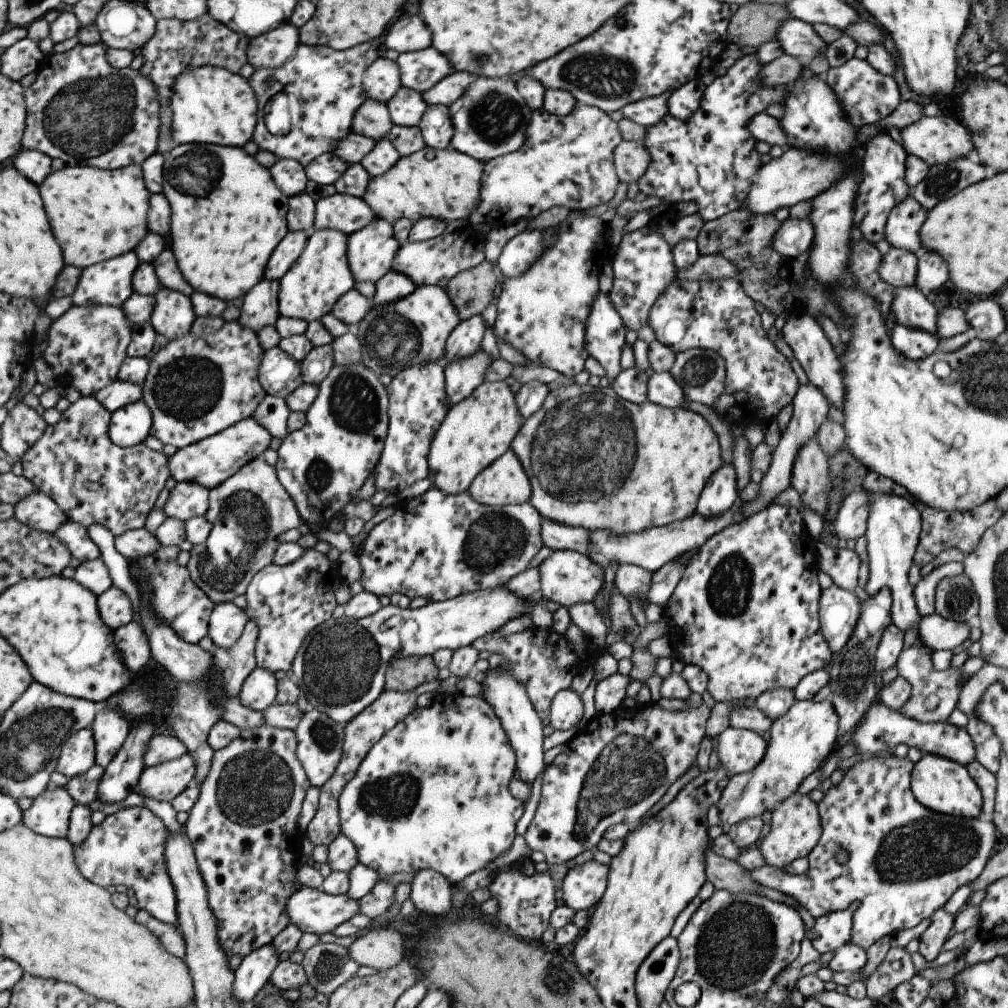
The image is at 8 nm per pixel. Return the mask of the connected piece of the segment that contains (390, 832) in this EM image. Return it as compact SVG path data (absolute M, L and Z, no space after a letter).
M459 692L451 695L437 696L427 707L415 707L403 720L400 720L392 729L386 730L369 752L359 763L355 774L342 788L337 796L338 814L340 818L340 832L352 840L357 853L358 862L372 868L379 877L391 876L396 872L414 874L418 870L431 869L447 879L450 885L461 882L465 876L481 870L496 856L505 852L511 846L517 831L515 822L523 812L523 803L509 793L507 784L515 776L516 758L507 735L501 728L499 719L492 711L491 706L481 697L466 697Z

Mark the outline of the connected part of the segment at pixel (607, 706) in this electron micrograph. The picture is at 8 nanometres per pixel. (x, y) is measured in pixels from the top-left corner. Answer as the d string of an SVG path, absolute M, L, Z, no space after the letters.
M615 673L600 680L594 688L594 710L595 714L611 712L621 706L625 698L625 688L631 682L629 675Z

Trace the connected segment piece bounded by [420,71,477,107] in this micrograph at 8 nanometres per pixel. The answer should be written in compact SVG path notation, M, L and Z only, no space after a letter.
M454 71L436 82L429 90L420 93L426 105L443 105L448 107L469 88L477 76L468 72Z

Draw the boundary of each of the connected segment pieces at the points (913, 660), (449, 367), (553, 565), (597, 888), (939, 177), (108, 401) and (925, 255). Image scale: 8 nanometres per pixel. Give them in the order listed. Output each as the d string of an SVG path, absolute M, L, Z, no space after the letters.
M916 640L912 645L898 654L895 668L910 686L910 695L905 704L901 706L900 712L908 719L916 720L920 723L944 722L956 707L959 691L965 682L961 677L960 667L948 668L936 671L931 665L931 652L924 650Z
M481 348L466 357L450 360L444 367L444 391L448 403L457 404L467 398L484 380L491 357Z
M552 550L551 555L538 564L538 571L540 578L538 596L565 608L572 604L593 602L604 583L602 568L597 563L586 554L570 550Z
M594 859L568 869L560 890L564 905L575 912L590 911L605 890L607 871L607 865Z
M967 157L931 165L925 178L911 188L910 196L928 211L938 202L957 194L961 188L983 180L983 169L981 163L973 163Z
M115 379L93 395L107 412L112 413L122 406L127 406L129 403L139 400L141 398L141 387Z
M921 248L916 256L916 277L914 286L917 290L928 293L939 288L947 278L947 266L939 253Z

